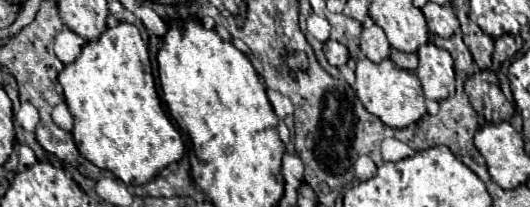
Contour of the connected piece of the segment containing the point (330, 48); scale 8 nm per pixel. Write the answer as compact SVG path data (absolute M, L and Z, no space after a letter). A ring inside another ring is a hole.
M326 41L324 43L324 53L326 53L326 59L330 65L334 67L342 67L348 63L348 49L344 45L340 45L338 41Z

